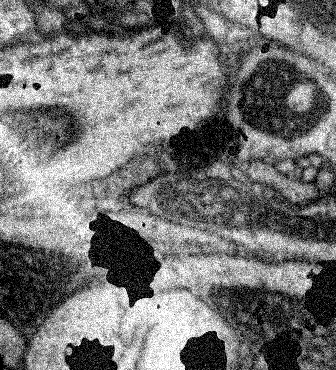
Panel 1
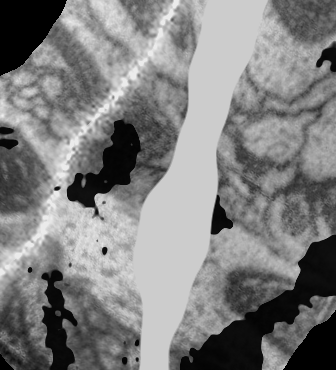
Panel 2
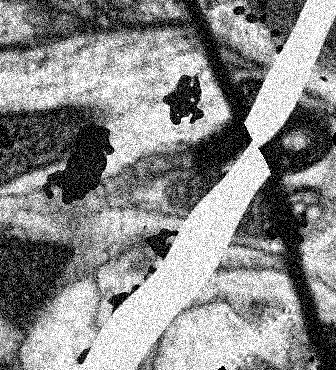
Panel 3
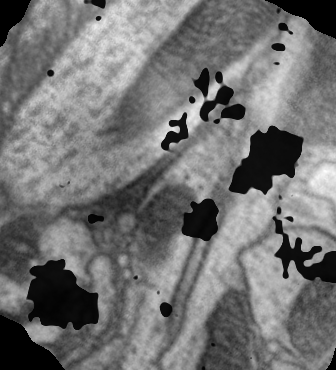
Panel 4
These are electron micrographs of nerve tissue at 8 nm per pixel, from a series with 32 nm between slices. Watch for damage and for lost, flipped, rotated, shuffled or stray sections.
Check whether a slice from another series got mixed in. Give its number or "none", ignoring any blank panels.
none

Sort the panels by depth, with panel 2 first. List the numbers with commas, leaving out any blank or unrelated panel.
2, 1, 3, 4

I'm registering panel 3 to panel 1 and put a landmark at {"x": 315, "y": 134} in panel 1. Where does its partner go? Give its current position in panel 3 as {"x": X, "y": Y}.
{"x": 310, "y": 173}

